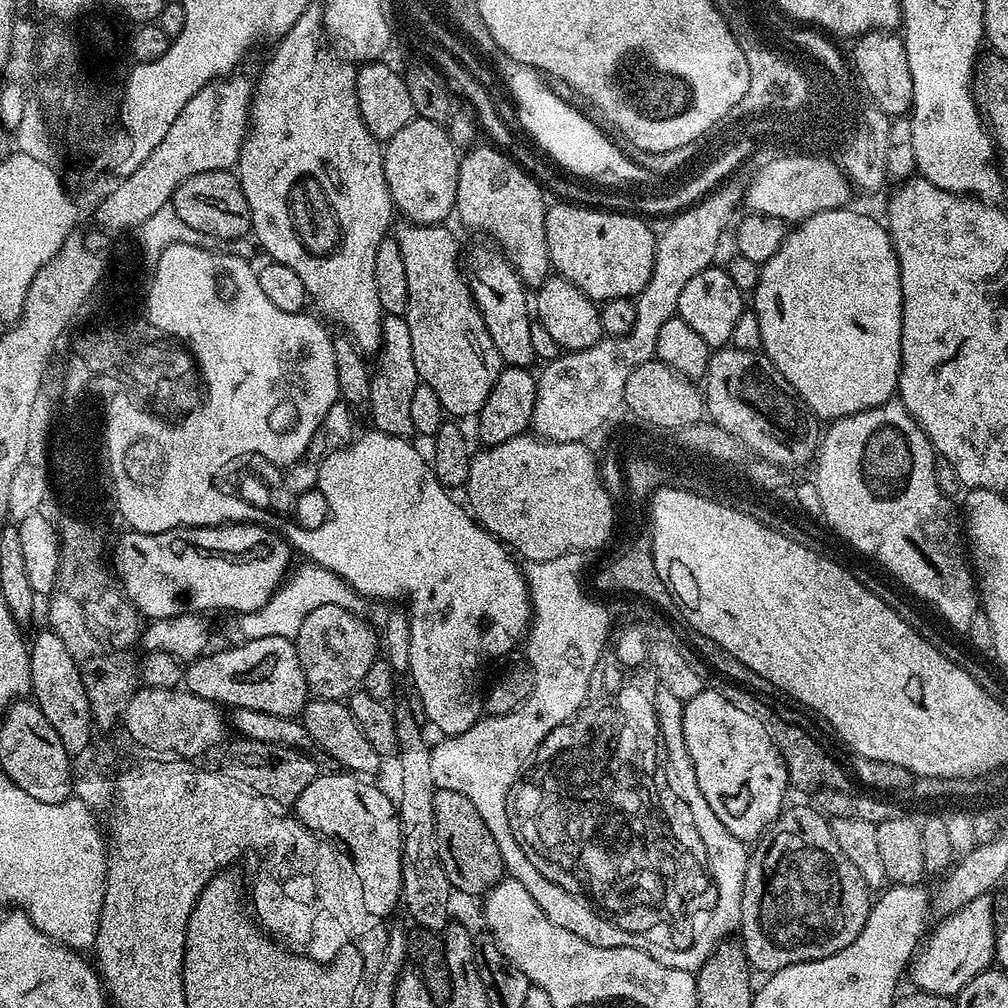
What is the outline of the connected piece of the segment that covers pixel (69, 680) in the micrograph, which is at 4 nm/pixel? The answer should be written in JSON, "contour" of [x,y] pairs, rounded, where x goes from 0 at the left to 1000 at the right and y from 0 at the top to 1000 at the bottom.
{"contour":[[[44,625],[36,632],[31,632],[28,648],[32,678],[31,693],[40,701],[42,708],[46,708],[46,716],[54,720],[58,733],[61,734],[62,740],[65,740],[67,747],[74,748],[84,743],[87,738],[92,737],[93,719],[80,660],[69,651],[58,629],[51,625]]]}

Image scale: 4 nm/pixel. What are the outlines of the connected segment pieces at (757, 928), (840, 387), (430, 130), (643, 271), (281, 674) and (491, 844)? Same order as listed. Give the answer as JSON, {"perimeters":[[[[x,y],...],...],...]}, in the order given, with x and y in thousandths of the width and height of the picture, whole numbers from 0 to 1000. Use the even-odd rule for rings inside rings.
{"perimeters":[[[[779,801],[765,821],[749,834],[750,842],[745,842],[732,929],[743,957],[751,965],[765,966],[780,958],[831,946],[859,919],[861,876],[827,835],[822,811],[806,802]]],[[[845,204],[824,206],[809,210],[799,218],[793,219],[790,226],[779,233],[776,244],[754,267],[754,275],[750,285],[744,291],[744,306],[752,312],[752,320],[756,326],[756,348],[764,354],[768,363],[788,383],[788,387],[798,396],[798,402],[814,418],[824,419],[837,413],[846,413],[859,405],[869,405],[872,401],[882,400],[890,392],[893,380],[893,336],[895,335],[895,308],[897,293],[893,279],[893,265],[889,250],[885,246],[885,235],[876,221],[873,222],[865,214],[857,210],[848,210]]],[[[411,117],[391,137],[387,137],[380,144],[381,172],[383,185],[389,197],[392,209],[401,213],[402,219],[411,222],[440,222],[444,213],[449,213],[454,192],[454,169],[456,168],[456,155],[454,149],[446,141],[444,129],[441,124],[432,123],[426,119]]],[[[552,200],[552,203],[549,201],[545,205],[542,212],[542,244],[547,265],[589,299],[630,296],[639,289],[641,280],[645,280],[651,255],[652,231],[647,231],[643,227],[644,219],[634,213],[619,208],[594,208],[591,204],[576,204],[568,200]]],[[[275,631],[242,635],[235,643],[222,641],[205,651],[197,651],[186,660],[181,679],[186,686],[211,698],[227,703],[264,704],[264,708],[277,710],[293,711],[308,690],[293,638]]],[[[434,782],[431,788],[431,819],[438,857],[453,886],[456,884],[473,890],[483,887],[501,868],[494,835],[490,835],[490,827],[486,827],[482,815],[474,812],[474,804],[470,804],[470,796],[466,796],[466,792],[450,788],[450,784]]]]}

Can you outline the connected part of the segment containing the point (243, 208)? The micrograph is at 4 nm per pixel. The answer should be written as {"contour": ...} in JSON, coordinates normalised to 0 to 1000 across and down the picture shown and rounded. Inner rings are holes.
{"contour":[[[233,170],[201,171],[177,185],[169,199],[179,216],[189,227],[210,235],[211,239],[229,240],[245,235],[250,224],[250,209],[240,192],[238,176]]]}

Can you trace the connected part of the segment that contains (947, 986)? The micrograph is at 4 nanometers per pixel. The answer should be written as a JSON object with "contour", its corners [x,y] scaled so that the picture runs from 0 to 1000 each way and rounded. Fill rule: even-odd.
{"contour":[[[983,888],[958,895],[954,903],[943,905],[932,914],[933,918],[916,934],[904,957],[903,968],[910,981],[932,988],[951,989],[952,983],[971,964],[979,964],[988,946],[988,915]]]}

